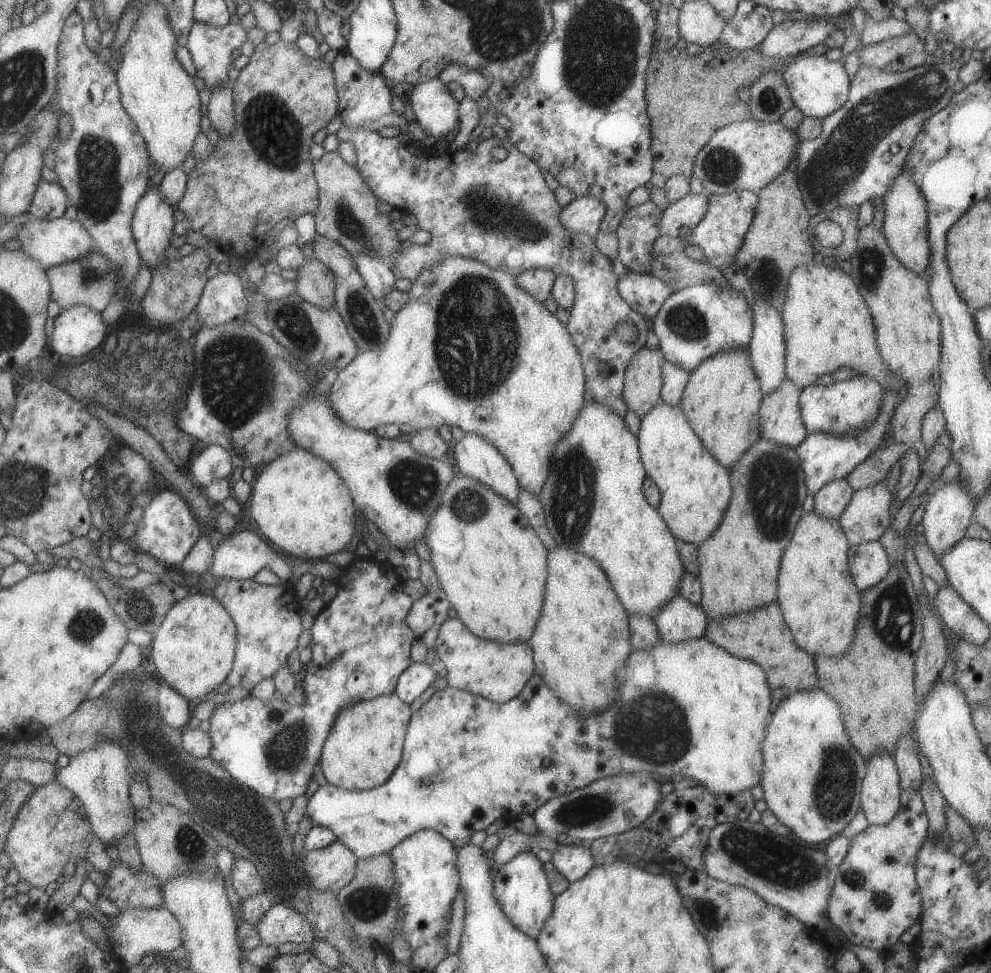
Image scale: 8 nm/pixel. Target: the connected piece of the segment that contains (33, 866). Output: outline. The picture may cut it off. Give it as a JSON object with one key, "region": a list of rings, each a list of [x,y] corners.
{"region":[[[54,780],[46,786],[36,787],[34,794],[22,804],[3,850],[10,857],[20,880],[29,883],[32,888],[45,889],[50,882],[62,876],[68,862],[78,866],[80,859],[86,860],[86,852],[93,838],[83,802],[66,786]]]}

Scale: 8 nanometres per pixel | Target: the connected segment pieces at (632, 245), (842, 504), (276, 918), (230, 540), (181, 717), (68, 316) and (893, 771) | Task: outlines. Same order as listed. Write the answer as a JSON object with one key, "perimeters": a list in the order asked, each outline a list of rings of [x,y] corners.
{"perimeters":[[[[652,201],[630,207],[626,211],[626,216],[618,226],[617,235],[619,238],[619,259],[629,270],[635,269],[636,274],[646,274],[652,266],[652,244],[660,235],[658,224],[662,218],[663,210]]],[[[846,479],[832,480],[826,486],[822,486],[820,492],[814,496],[814,511],[820,518],[834,518],[839,521],[842,512],[850,506],[852,496],[854,490]]],[[[274,903],[255,928],[261,936],[262,946],[277,948],[294,944],[310,945],[316,936],[312,924],[302,912],[280,903]]],[[[244,530],[243,532],[232,533],[216,546],[213,552],[214,562],[210,566],[209,577],[220,577],[222,579],[253,579],[262,568],[268,568],[276,576],[282,580],[282,583],[290,584],[294,576],[291,563],[288,561],[286,555],[278,554],[270,544],[267,544],[252,530]]],[[[160,681],[158,688],[158,710],[166,724],[172,728],[185,728],[190,722],[188,699],[176,692],[169,684]]],[[[71,306],[54,319],[48,351],[76,358],[85,356],[103,344],[111,330],[94,308]]],[[[878,750],[867,760],[861,792],[861,810],[870,825],[888,824],[898,814],[902,791],[894,757]]]]}

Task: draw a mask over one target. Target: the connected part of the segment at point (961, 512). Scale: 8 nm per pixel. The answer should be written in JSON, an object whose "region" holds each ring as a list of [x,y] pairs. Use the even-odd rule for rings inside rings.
{"region":[[[960,481],[940,482],[940,486],[936,488],[934,494],[930,496],[928,504],[926,504],[926,510],[924,510],[921,521],[925,528],[926,544],[934,552],[936,558],[940,558],[946,550],[950,550],[962,538],[966,538],[967,528],[974,521],[975,505],[974,496],[960,484]]]}

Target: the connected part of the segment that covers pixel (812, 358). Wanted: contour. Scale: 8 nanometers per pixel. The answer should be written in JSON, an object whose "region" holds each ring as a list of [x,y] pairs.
{"region":[[[825,262],[818,264],[800,264],[792,270],[786,290],[786,302],[781,317],[785,326],[786,342],[786,374],[787,377],[800,388],[814,385],[816,380],[824,374],[832,374],[836,370],[846,367],[860,372],[861,375],[870,376],[879,382],[883,389],[892,388],[902,396],[902,401],[908,392],[909,385],[900,379],[890,366],[884,362],[878,350],[876,338],[876,326],[866,301],[862,298],[858,286],[851,275],[840,270],[836,265],[828,265]]]}

